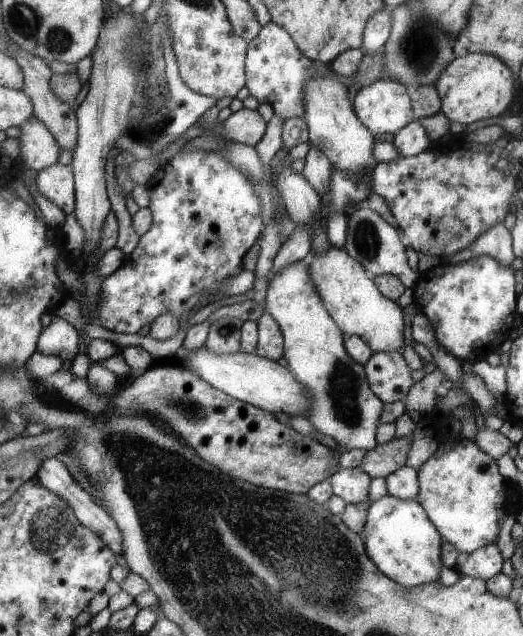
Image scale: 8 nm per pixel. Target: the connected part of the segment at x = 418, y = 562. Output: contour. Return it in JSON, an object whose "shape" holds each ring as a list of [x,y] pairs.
{"shape":[[[386,494],[378,501],[371,501],[367,511],[362,536],[366,540],[367,553],[380,565],[382,573],[388,573],[402,585],[420,585],[424,581],[436,581],[440,571],[440,534],[427,510],[414,499],[400,499]]]}

